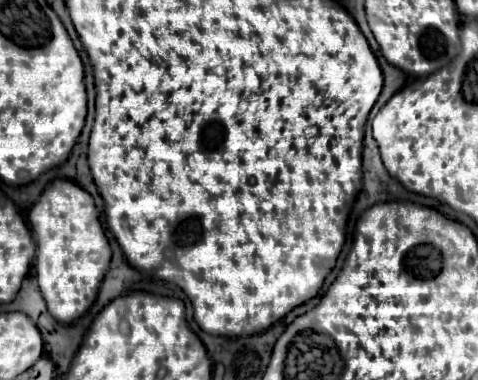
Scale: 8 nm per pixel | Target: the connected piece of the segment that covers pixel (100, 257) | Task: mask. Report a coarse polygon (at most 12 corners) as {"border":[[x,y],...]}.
{"border":[[53,180],[31,208],[35,276],[71,324],[111,262],[95,202]]}

